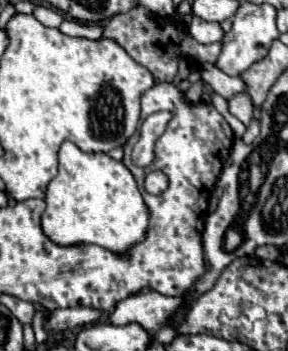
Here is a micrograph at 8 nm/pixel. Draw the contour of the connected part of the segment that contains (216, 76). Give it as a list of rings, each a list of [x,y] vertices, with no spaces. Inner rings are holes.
[[[201,64],[201,76],[203,76],[205,84],[213,92],[223,96],[225,100],[231,100],[235,94],[247,90],[247,86],[245,86],[245,82],[241,82],[241,78],[231,78],[231,76],[223,74],[219,68],[215,68],[213,64]]]

